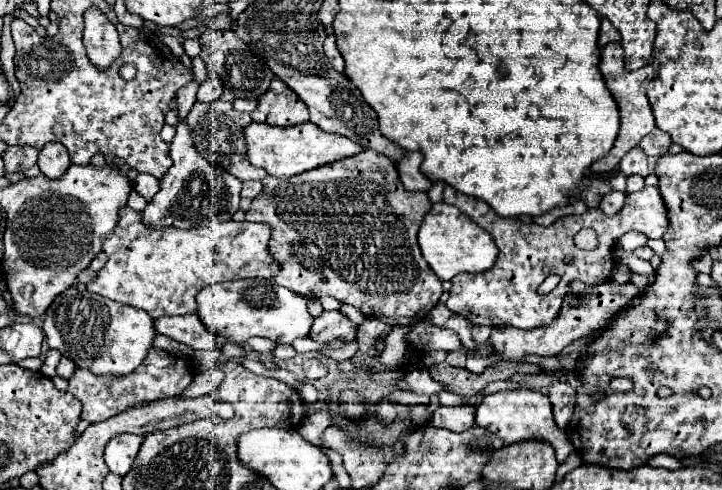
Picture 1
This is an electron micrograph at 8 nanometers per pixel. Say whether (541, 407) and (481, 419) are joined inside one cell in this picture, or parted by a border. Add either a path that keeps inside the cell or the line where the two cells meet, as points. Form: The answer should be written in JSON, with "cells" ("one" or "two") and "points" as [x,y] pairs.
{"cells":"one","points":[[540,412]]}

